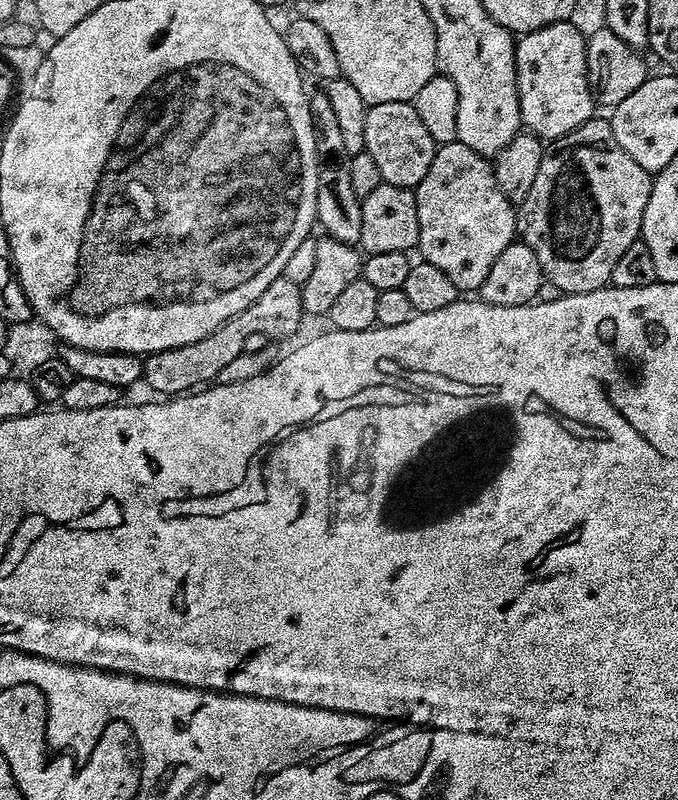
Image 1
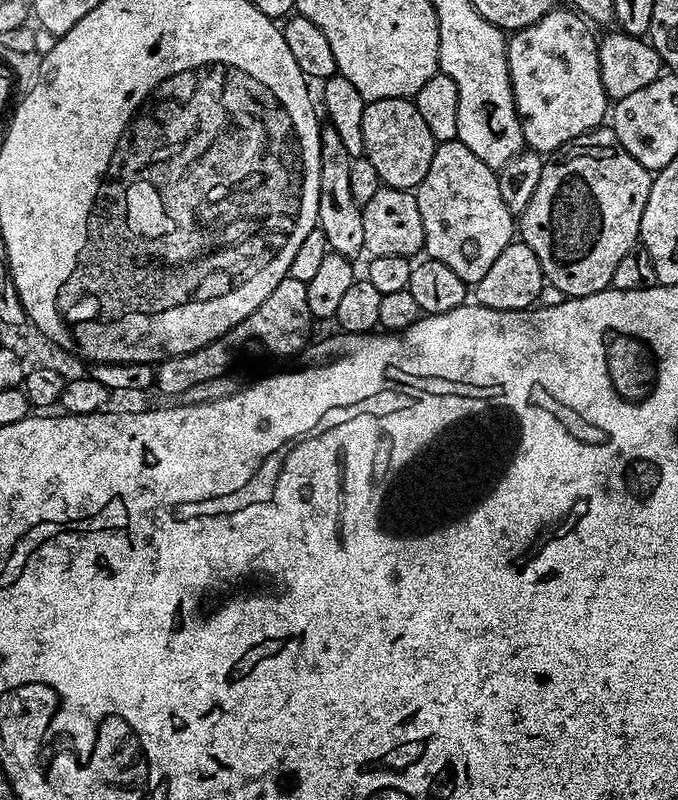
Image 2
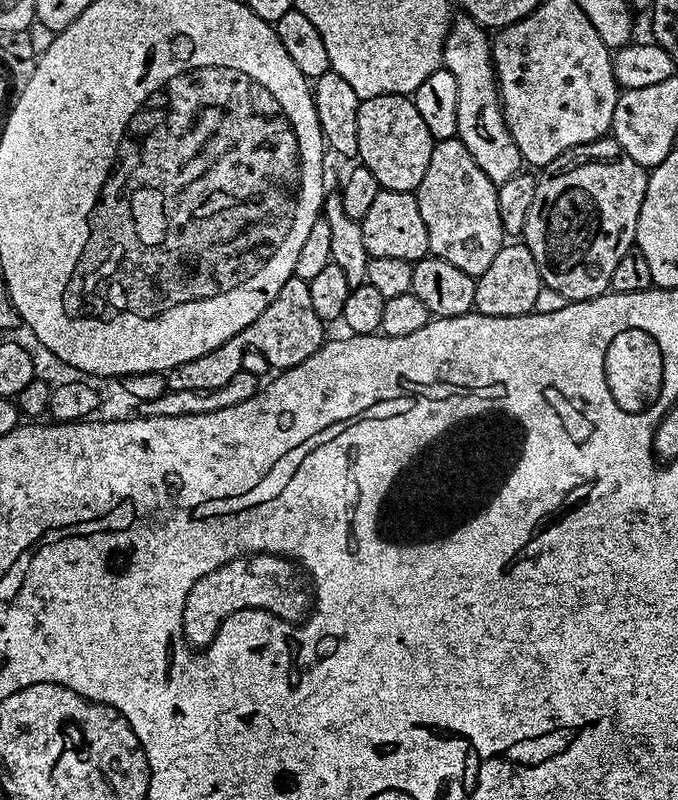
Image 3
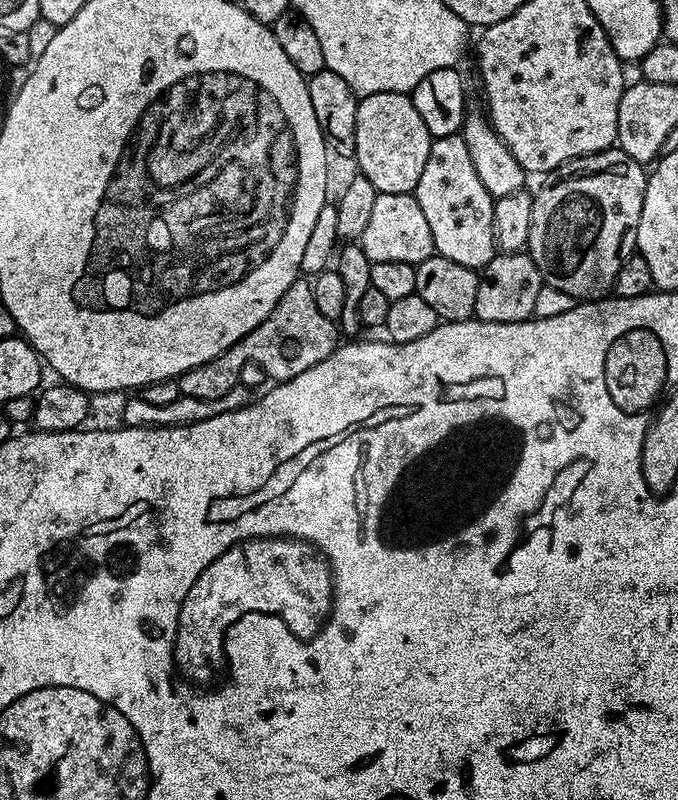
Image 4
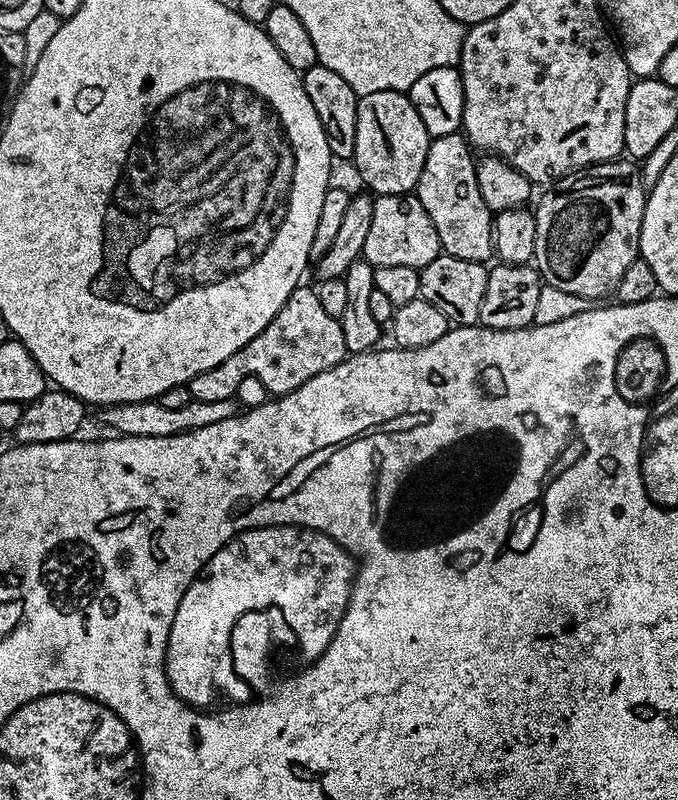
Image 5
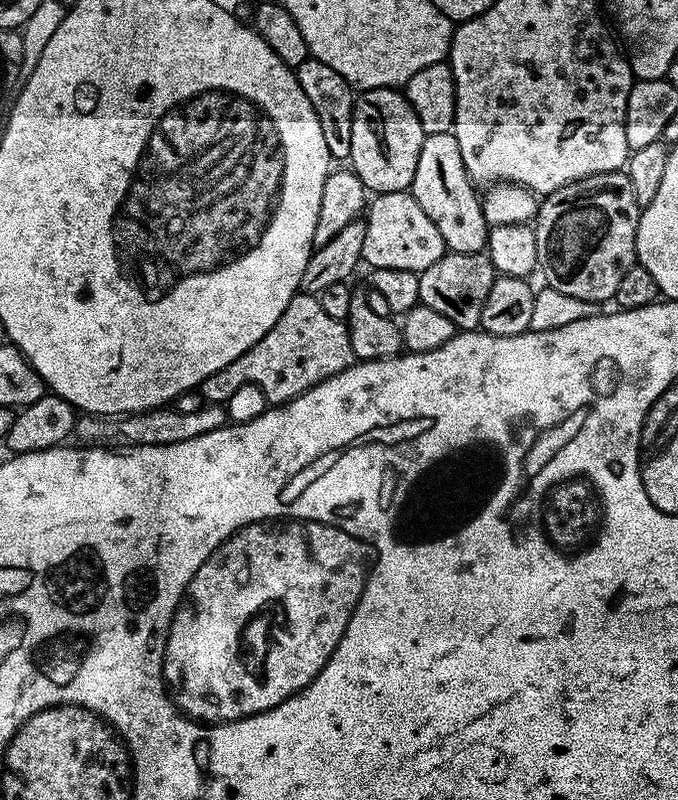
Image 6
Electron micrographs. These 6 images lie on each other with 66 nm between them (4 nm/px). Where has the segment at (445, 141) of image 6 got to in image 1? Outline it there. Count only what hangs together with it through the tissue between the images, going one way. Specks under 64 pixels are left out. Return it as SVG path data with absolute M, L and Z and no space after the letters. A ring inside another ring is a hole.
M441 144L434 154L434 162L430 162L430 170L426 170L426 178L422 178L414 191L418 206L419 259L430 266L438 266L438 270L442 270L442 274L446 274L461 293L475 293L482 282L486 282L486 274L490 274L490 266L494 266L498 254L502 254L502 250L506 250L506 246L510 246L518 236L516 208L506 194L498 190L492 164L465 144Z

